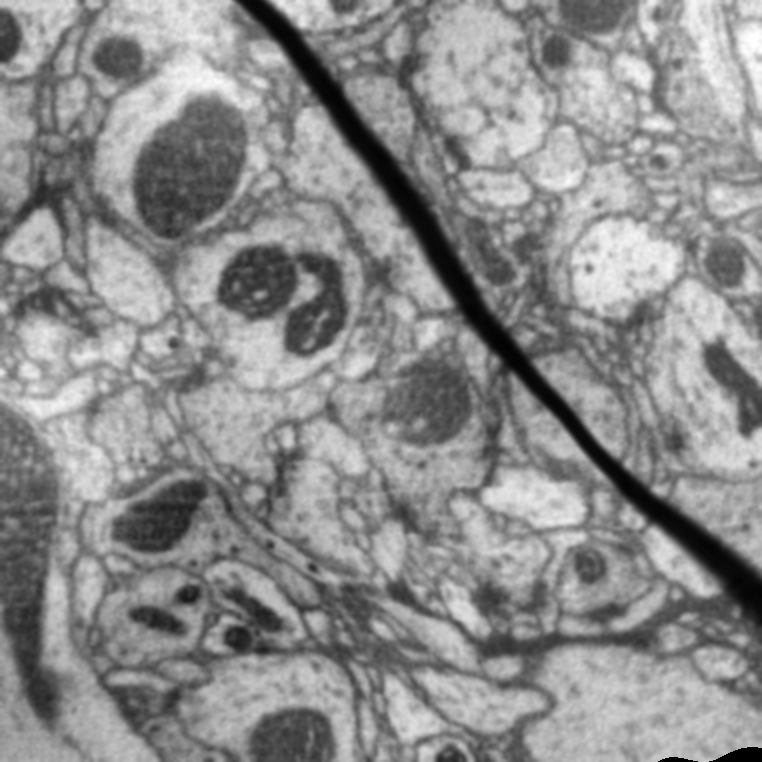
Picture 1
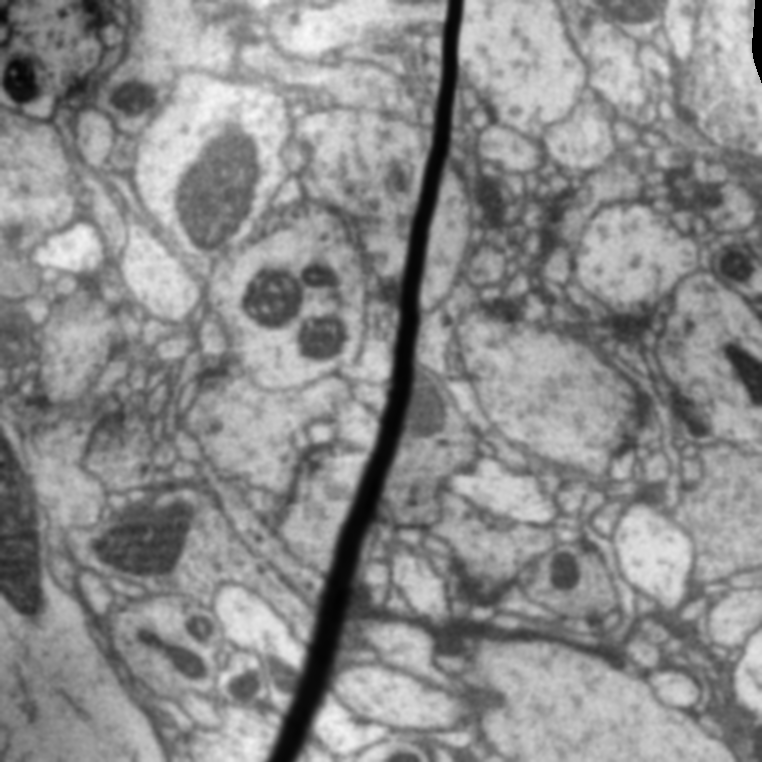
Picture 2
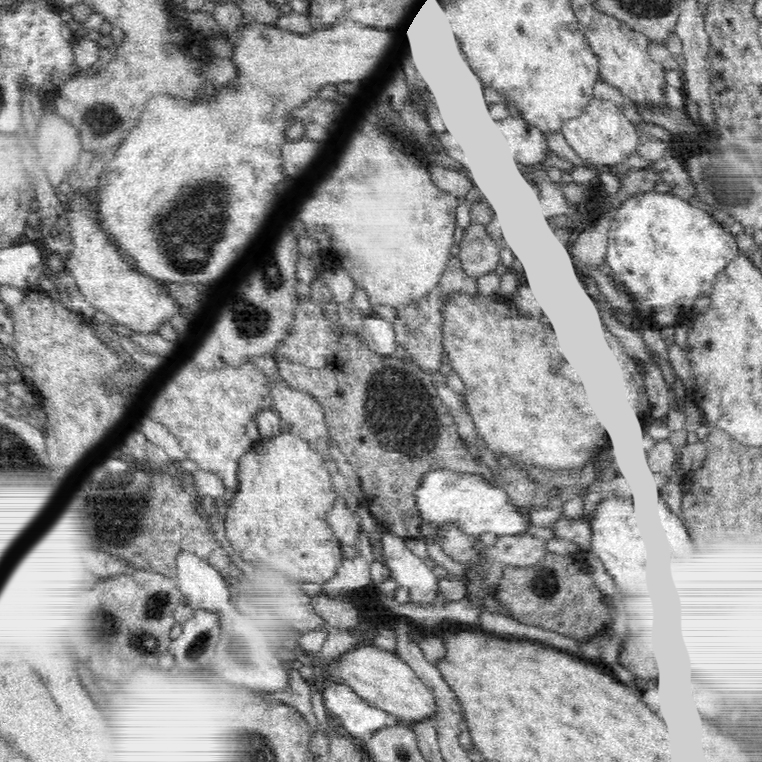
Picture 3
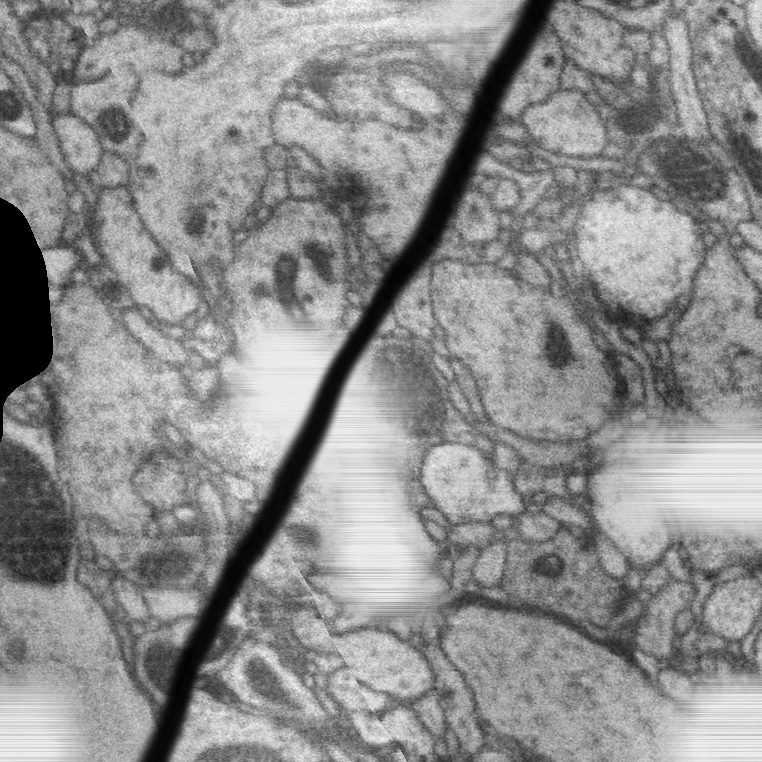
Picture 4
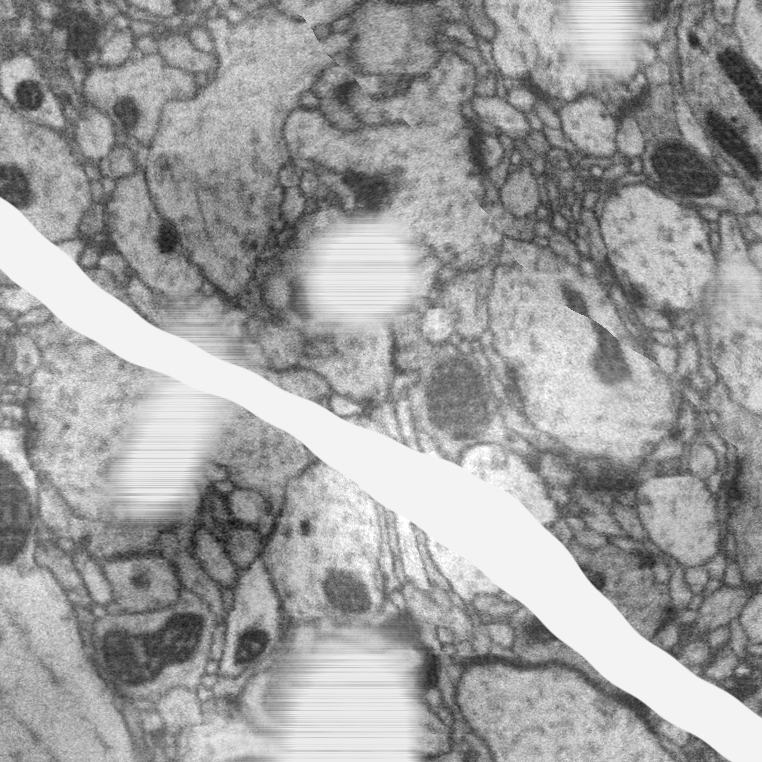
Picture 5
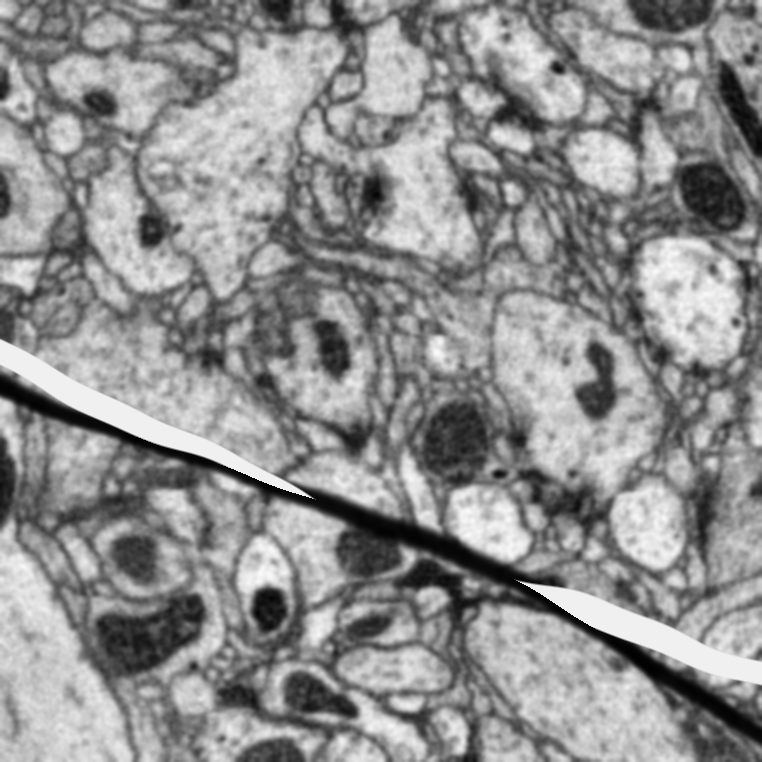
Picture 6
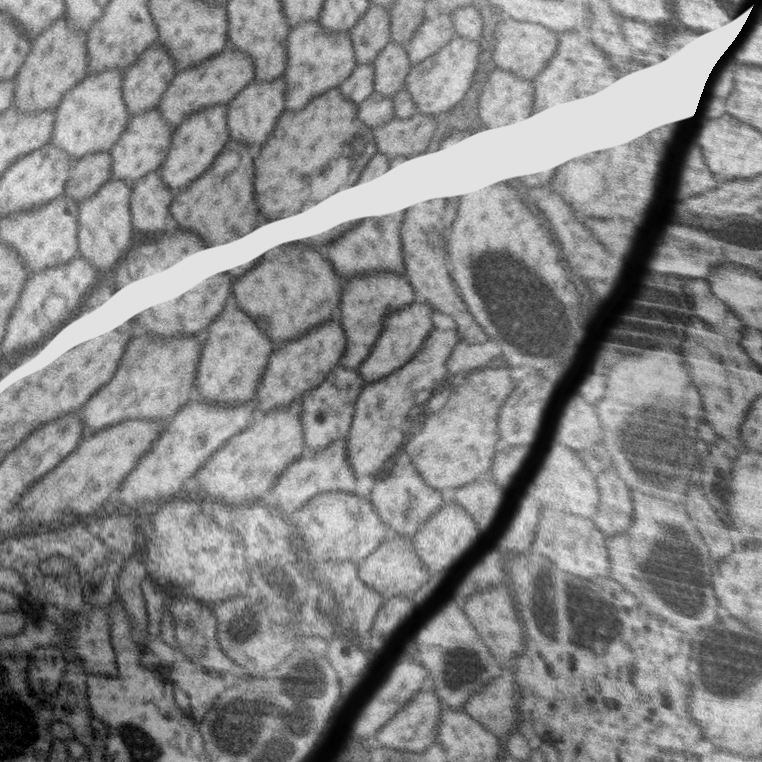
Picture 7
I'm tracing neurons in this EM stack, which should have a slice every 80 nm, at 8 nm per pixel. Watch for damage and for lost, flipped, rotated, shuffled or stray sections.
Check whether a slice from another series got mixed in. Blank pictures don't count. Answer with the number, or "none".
7

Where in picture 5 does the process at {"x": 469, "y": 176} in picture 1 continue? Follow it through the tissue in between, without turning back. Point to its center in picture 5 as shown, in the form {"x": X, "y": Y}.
{"x": 494, "y": 110}

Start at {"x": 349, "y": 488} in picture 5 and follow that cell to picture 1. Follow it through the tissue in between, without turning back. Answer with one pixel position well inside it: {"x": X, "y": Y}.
{"x": 309, "y": 521}

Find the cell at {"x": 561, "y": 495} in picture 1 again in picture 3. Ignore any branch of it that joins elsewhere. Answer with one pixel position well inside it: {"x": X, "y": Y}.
{"x": 470, "y": 499}

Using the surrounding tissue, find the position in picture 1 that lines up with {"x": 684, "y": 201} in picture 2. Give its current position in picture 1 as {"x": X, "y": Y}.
{"x": 669, "y": 204}

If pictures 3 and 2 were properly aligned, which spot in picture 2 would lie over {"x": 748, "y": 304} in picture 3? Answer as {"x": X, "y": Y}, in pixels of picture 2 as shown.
{"x": 718, "y": 312}

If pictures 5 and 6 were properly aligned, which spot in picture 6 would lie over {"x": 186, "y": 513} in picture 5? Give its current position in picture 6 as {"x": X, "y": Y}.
{"x": 172, "y": 485}

